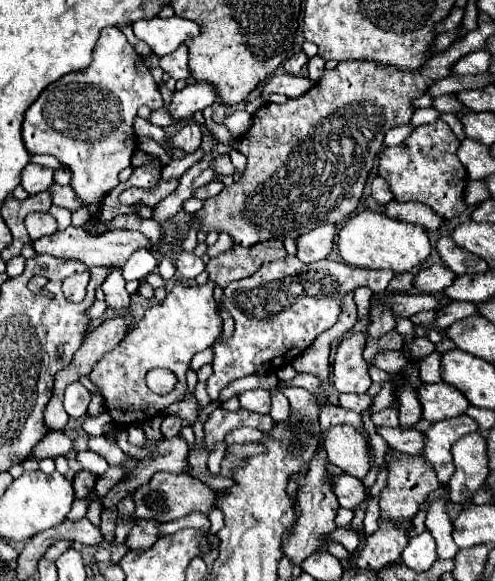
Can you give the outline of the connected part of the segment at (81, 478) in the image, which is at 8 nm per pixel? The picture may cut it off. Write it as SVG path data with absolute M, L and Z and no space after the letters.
M82 470L76 474L74 478L74 492L76 492L76 498L88 498L90 494L94 494L94 484L96 484L96 476Z

